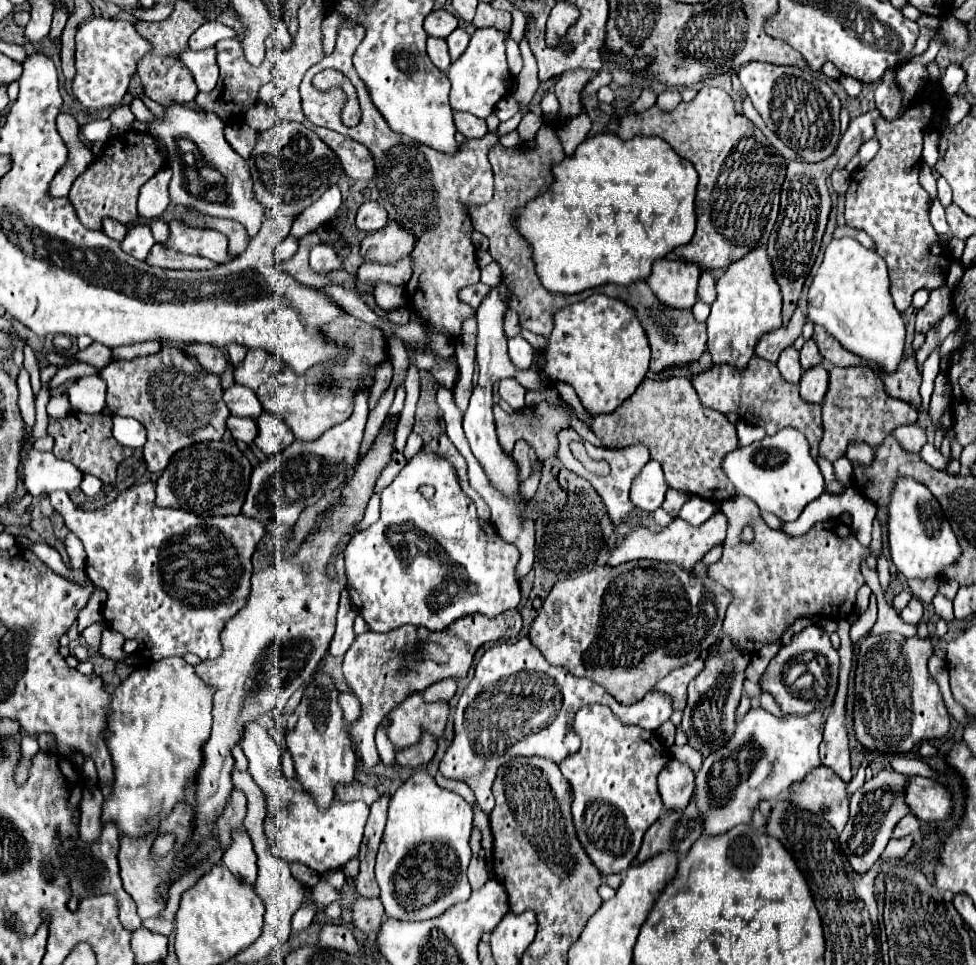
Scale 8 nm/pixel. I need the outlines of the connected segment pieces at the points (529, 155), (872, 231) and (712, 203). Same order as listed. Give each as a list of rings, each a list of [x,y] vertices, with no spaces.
[[[543,125],[537,131],[533,149],[527,145],[517,145],[517,149],[511,149],[511,147],[503,147],[503,145],[495,143],[489,149],[489,161],[493,165],[493,175],[495,175],[493,199],[487,205],[467,207],[467,215],[471,217],[473,229],[483,233],[489,239],[489,243],[491,243],[489,253],[493,255],[493,261],[497,261],[501,267],[501,277],[503,277],[501,281],[507,283],[511,289],[509,307],[517,311],[523,329],[529,329],[543,337],[547,337],[551,333],[553,315],[555,315],[553,307],[557,311],[559,307],[571,305],[575,301],[587,299],[591,293],[597,293],[597,289],[593,289],[593,291],[583,291],[577,295],[551,295],[551,291],[547,291],[539,283],[539,277],[535,275],[535,267],[531,265],[531,255],[527,251],[527,243],[523,243],[523,239],[519,239],[519,233],[511,225],[511,211],[515,211],[515,207],[519,207],[519,205],[525,205],[529,199],[533,199],[537,193],[541,193],[543,189],[547,189],[553,183],[551,165],[561,163],[563,157],[565,157],[563,145],[557,137],[557,131],[551,125]]]
[[[919,103],[905,111],[897,121],[875,119],[875,139],[879,141],[879,153],[855,175],[851,175],[845,219],[849,227],[861,229],[875,241],[875,251],[889,269],[891,295],[897,311],[905,311],[911,305],[911,297],[917,289],[937,289],[945,281],[945,271],[951,263],[951,251],[945,247],[927,213],[929,195],[919,185],[919,167],[923,151],[923,133],[933,119],[933,107]]]
[[[703,87],[691,103],[679,103],[673,111],[661,111],[657,105],[645,111],[625,111],[615,121],[605,123],[605,129],[619,135],[621,139],[631,139],[635,135],[657,135],[665,139],[681,157],[689,159],[699,173],[697,187],[697,231],[691,243],[675,249],[675,257],[685,259],[689,263],[697,263],[703,269],[725,269],[733,261],[741,259],[755,247],[767,245],[769,233],[773,231],[777,211],[779,211],[779,193],[787,173],[787,161],[781,153],[769,143],[769,139],[745,117],[737,111],[735,101],[729,93],[719,87]]]

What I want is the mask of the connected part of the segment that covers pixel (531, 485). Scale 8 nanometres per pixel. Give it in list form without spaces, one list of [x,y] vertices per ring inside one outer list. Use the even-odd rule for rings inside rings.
[[[539,461],[539,465],[535,465],[533,467],[533,473],[531,473],[531,477],[527,479],[527,481],[523,481],[521,483],[521,487],[519,487],[519,495],[521,495],[521,499],[525,501],[529,501],[533,495],[535,495],[535,491],[537,491],[537,485],[539,485],[539,479],[541,479],[541,461]]]

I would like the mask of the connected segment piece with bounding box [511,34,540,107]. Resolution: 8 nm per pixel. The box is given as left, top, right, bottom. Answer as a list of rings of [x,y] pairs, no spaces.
[[[526,34],[519,43],[519,48],[523,59],[523,69],[516,77],[516,85],[513,87],[511,95],[523,107],[531,102],[540,82],[537,63],[529,47]]]

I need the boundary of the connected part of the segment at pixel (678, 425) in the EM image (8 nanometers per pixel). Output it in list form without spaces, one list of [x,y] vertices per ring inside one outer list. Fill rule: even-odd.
[[[673,377],[673,379],[665,379],[665,381],[645,379],[637,387],[635,395],[631,399],[627,399],[627,403],[623,403],[623,407],[619,407],[619,411],[613,411],[611,415],[593,417],[593,423],[589,425],[589,429],[599,439],[603,439],[603,443],[607,447],[613,447],[613,449],[629,447],[629,445],[635,445],[635,443],[647,445],[649,451],[651,451],[651,459],[661,463],[663,473],[665,473],[665,481],[673,489],[693,493],[693,495],[701,495],[703,499],[711,499],[713,503],[723,503],[723,501],[737,495],[733,483],[727,479],[727,475],[721,467],[723,457],[739,447],[735,425],[729,423],[729,419],[723,413],[703,407],[693,385],[687,379],[681,379],[681,377]]]

